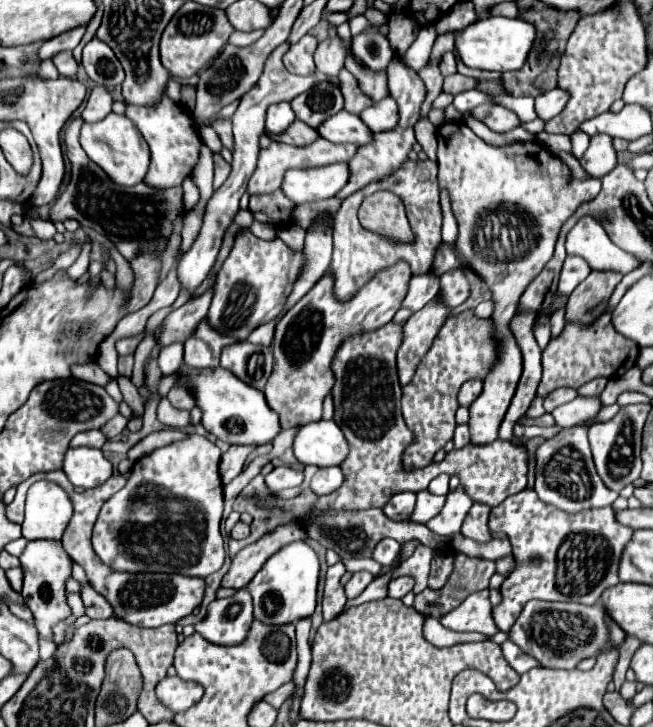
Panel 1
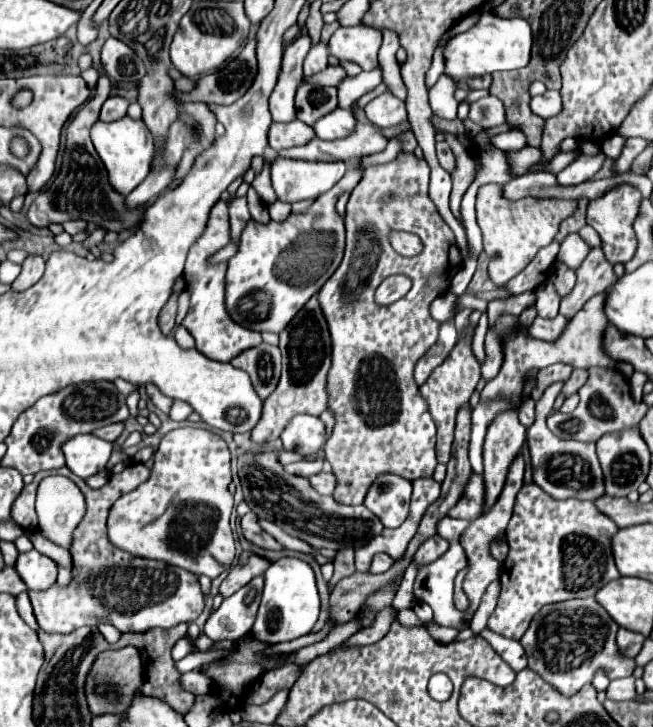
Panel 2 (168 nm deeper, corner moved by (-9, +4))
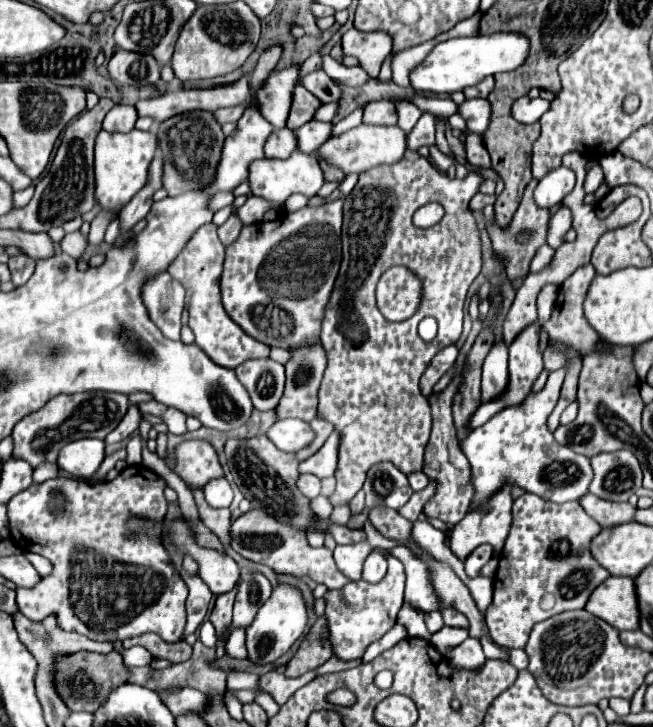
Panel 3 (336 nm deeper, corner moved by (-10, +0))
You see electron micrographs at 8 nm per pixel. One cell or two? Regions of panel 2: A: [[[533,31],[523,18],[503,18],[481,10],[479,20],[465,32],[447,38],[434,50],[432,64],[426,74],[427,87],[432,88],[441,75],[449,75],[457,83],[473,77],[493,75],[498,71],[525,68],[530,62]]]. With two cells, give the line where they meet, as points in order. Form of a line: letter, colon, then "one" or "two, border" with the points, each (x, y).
A: two, border (447, 40), (443, 50), (444, 74)

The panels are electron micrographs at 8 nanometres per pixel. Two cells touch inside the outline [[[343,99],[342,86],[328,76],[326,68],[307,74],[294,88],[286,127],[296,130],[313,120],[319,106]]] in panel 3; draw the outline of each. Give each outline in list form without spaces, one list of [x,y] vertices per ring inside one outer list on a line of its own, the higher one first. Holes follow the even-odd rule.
[[[326,68],[314,71],[299,81],[308,92],[320,100],[321,105],[343,100],[342,86],[328,76]]]
[[[298,83],[292,94],[290,112],[286,121],[286,127],[296,130],[300,126],[313,120],[316,109],[321,106],[320,100],[308,92],[302,84]]]

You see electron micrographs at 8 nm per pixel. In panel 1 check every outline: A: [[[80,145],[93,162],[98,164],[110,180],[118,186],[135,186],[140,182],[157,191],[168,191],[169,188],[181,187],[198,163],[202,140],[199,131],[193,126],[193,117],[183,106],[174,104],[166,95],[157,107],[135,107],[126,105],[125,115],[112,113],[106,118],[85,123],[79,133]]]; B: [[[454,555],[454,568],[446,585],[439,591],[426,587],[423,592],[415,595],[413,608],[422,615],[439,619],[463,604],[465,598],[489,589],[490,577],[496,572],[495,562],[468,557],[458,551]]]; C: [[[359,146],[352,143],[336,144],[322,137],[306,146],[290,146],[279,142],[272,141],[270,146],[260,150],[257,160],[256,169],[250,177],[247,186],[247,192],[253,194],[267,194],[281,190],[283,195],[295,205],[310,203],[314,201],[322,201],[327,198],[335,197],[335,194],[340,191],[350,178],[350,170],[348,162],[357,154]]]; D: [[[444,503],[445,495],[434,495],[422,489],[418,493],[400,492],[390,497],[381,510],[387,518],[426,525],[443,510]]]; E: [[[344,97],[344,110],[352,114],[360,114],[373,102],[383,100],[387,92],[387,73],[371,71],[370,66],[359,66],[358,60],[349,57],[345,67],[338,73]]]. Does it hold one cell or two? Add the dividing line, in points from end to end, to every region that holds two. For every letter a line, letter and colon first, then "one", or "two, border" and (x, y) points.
A: two, border (124, 115), (132, 122), (149, 147), (149, 166), (142, 178), (143, 181)
B: one
C: two, border (346, 163), (339, 161), (306, 168), (292, 167), (283, 175), (280, 185), (281, 189)
D: two, border (415, 493), (414, 505), (404, 519)
E: two, border (345, 66), (353, 74), (359, 87), (373, 101)

